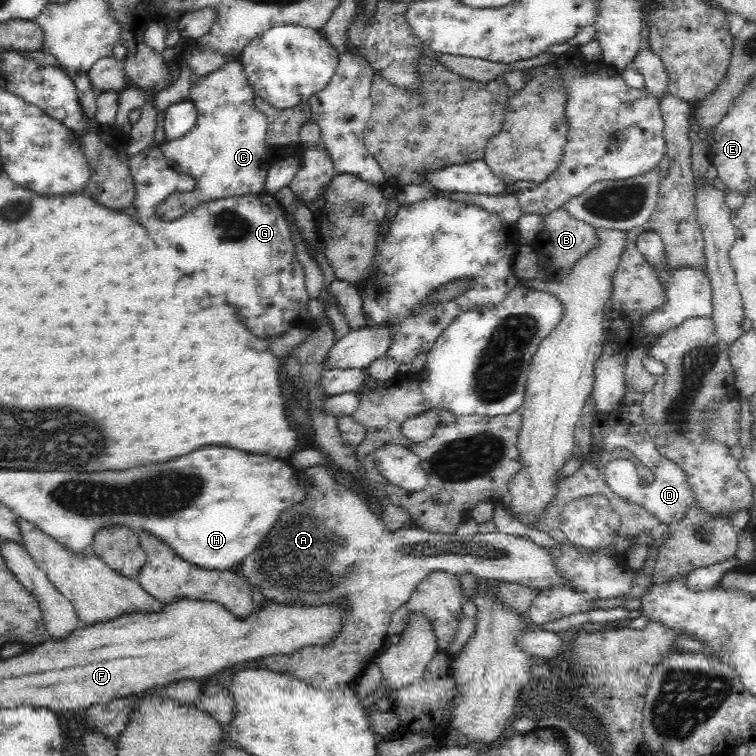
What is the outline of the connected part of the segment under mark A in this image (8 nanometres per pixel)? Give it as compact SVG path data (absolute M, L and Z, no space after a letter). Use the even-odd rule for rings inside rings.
M318 464L308 468L308 478L314 480L308 492L308 500L294 505L282 514L278 524L262 542L260 550L254 550L246 560L242 561L244 578L250 584L262 588L268 600L278 604L347 604L347 617L340 636L332 644L304 647L290 654L287 658L264 658L254 662L240 664L232 669L224 670L218 679L229 688L229 676L236 669L247 667L269 668L274 672L289 672L295 678L303 680L314 688L336 690L354 683L367 665L374 661L382 651L383 643L388 638L392 612L395 612L410 598L414 588L421 580L428 578L432 572L446 572L452 575L469 576L474 582L483 580L518 583L532 588L570 587L571 580L560 572L556 560L542 546L524 537L511 536L492 532L492 534L473 533L468 537L458 537L454 534L432 533L419 529L415 525L388 532L384 522L376 514L368 510L368 506L344 486L336 486L334 478L328 474L325 465Z

